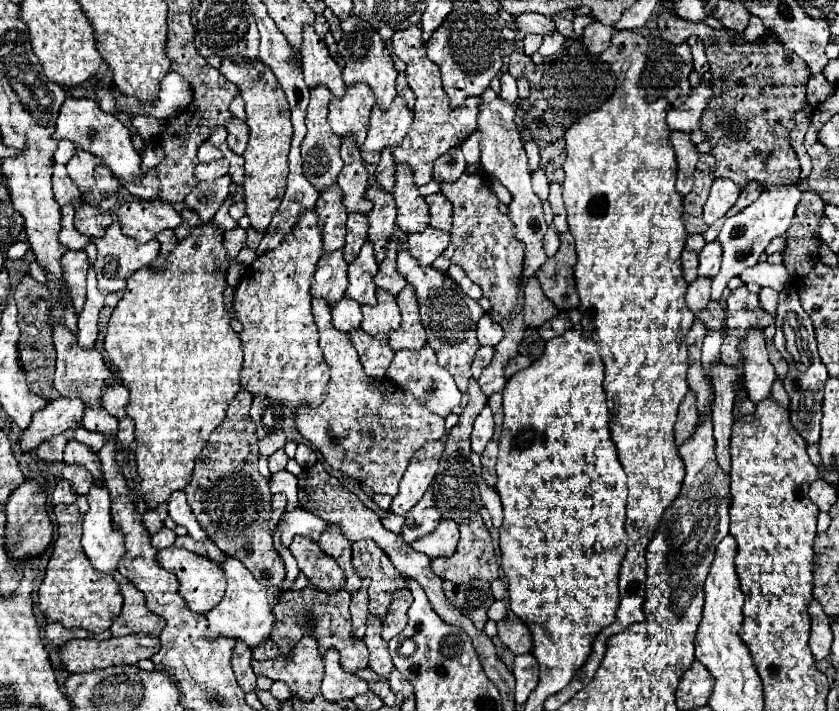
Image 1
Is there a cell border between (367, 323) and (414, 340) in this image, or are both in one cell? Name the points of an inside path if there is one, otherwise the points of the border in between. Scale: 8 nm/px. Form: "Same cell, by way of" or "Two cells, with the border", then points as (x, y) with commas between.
Two cells, with the border (388, 335), (391, 334), (391, 332), (397, 330), (397, 328), (399, 328), (402, 320), (401, 311), (399, 305), (397, 304), (396, 295)

